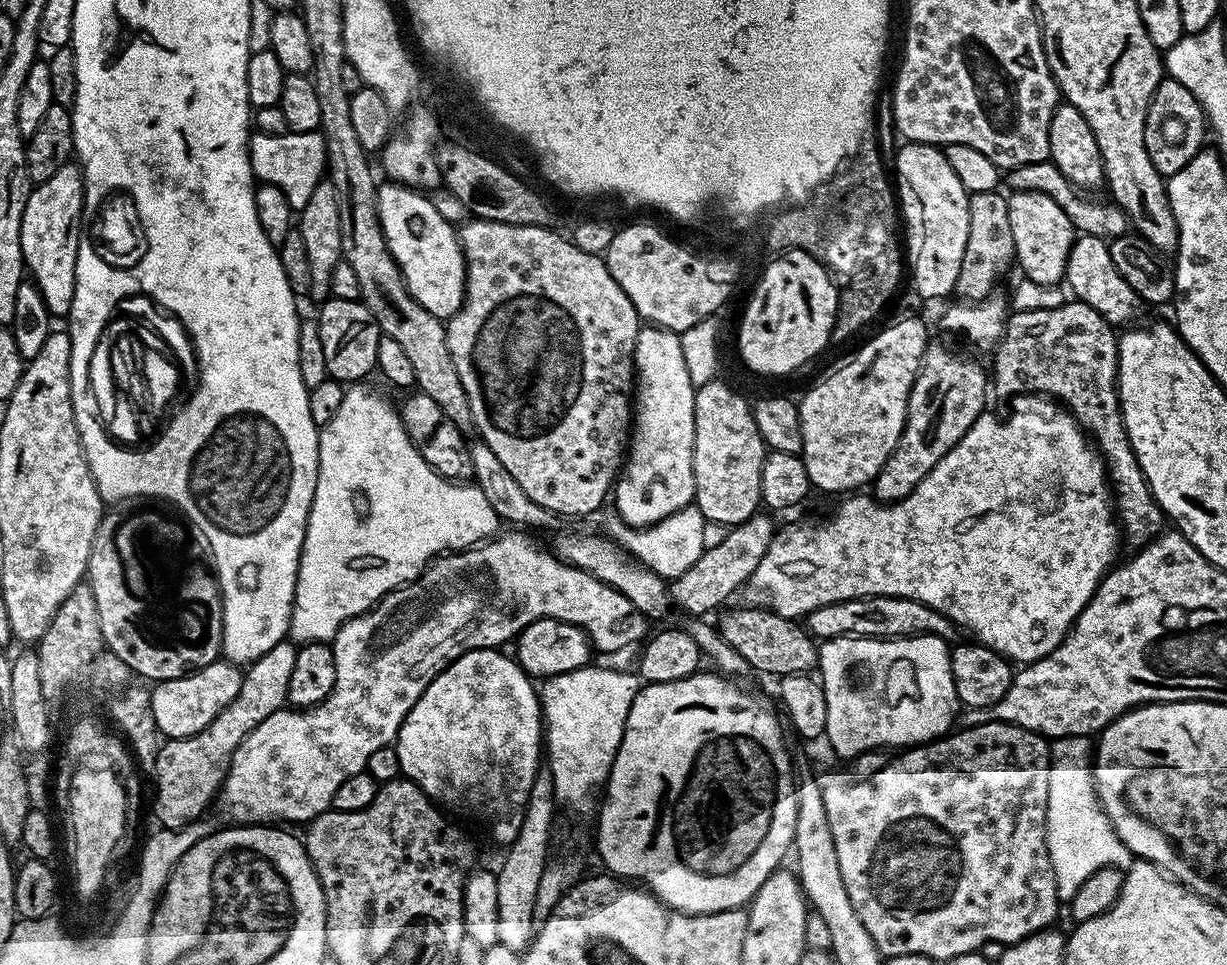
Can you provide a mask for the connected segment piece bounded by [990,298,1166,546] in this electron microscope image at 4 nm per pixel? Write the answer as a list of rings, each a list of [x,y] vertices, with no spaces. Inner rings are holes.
[[[1075,298],[1069,299],[1063,304],[1054,306],[1050,310],[1026,310],[1025,312],[1013,311],[1009,315],[1008,323],[1004,326],[1004,335],[1000,337],[999,344],[995,345],[994,353],[996,357],[992,360],[992,368],[990,364],[990,372],[994,377],[994,384],[1001,388],[1004,392],[1041,392],[1044,396],[1053,396],[1053,401],[1059,402],[1067,411],[1072,413],[1072,417],[1078,421],[1081,428],[1090,437],[1091,443],[1097,452],[1104,457],[1104,467],[1108,474],[1111,491],[1114,493],[1114,512],[1118,517],[1119,527],[1122,529],[1122,536],[1125,541],[1128,540],[1135,546],[1143,546],[1149,540],[1156,539],[1160,535],[1166,524],[1166,517],[1160,507],[1157,506],[1152,491],[1148,488],[1146,478],[1142,474],[1142,470],[1138,466],[1138,458],[1134,458],[1134,450],[1130,446],[1130,438],[1126,434],[1126,426],[1122,422],[1122,414],[1120,413],[1120,393],[1116,387],[1116,375],[1118,374],[1118,332],[1113,325],[1106,322],[1106,318],[1102,318],[1102,314],[1098,314],[1098,310],[1094,310],[1090,306],[1086,306],[1081,300]]]

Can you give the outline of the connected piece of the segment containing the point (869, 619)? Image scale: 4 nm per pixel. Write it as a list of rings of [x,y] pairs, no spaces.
[[[866,596],[832,603],[812,611],[806,618],[806,626],[809,633],[820,640],[836,636],[866,636],[881,640],[901,640],[907,636],[941,636],[948,642],[958,632],[956,625],[938,614],[938,610],[917,600],[897,596]]]

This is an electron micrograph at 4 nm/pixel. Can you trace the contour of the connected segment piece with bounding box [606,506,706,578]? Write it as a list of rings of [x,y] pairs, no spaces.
[[[689,506],[679,508],[674,514],[670,514],[666,519],[660,520],[648,528],[630,528],[623,520],[612,518],[606,532],[617,545],[631,553],[644,567],[652,569],[659,576],[675,578],[686,574],[686,570],[690,570],[690,566],[694,566],[694,562],[698,562],[698,558],[704,552],[702,530],[705,523],[702,510]]]

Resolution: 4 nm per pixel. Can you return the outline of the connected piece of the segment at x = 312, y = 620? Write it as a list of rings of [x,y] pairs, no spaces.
[[[352,386],[347,389],[342,398],[342,407],[328,424],[319,429],[320,434],[320,465],[318,466],[318,482],[312,499],[312,509],[308,515],[308,525],[304,535],[304,551],[300,554],[300,565],[296,575],[296,593],[292,603],[292,622],[290,636],[300,644],[318,644],[330,642],[336,636],[341,624],[350,618],[361,616],[375,608],[388,592],[401,588],[412,580],[419,578],[420,573],[432,563],[437,556],[450,552],[463,552],[466,548],[475,548],[477,544],[497,535],[501,531],[502,521],[497,516],[494,506],[486,502],[482,490],[472,482],[453,482],[445,480],[429,466],[422,458],[420,450],[412,445],[412,439],[406,434],[404,424],[400,420],[400,413],[395,403],[391,404],[384,396],[371,392],[364,386]]]

